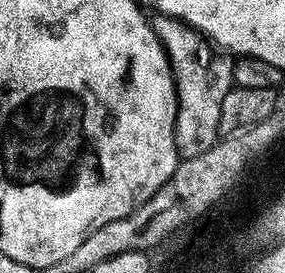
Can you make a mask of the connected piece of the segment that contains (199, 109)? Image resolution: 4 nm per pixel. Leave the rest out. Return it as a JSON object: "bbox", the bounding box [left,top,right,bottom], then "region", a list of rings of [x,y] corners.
{"bbox":[150,16,233,158],"region":[[[155,16],[150,19],[150,23],[155,30],[155,35],[161,40],[161,44],[165,48],[167,59],[171,62],[171,71],[175,77],[175,91],[177,92],[175,143],[177,144],[177,152],[183,158],[192,158],[214,146],[217,141],[220,131],[221,100],[225,100],[225,96],[233,89],[231,81],[233,62],[230,57],[216,52],[204,35],[197,33],[191,26],[186,26],[184,22],[178,22],[175,18]]]}

